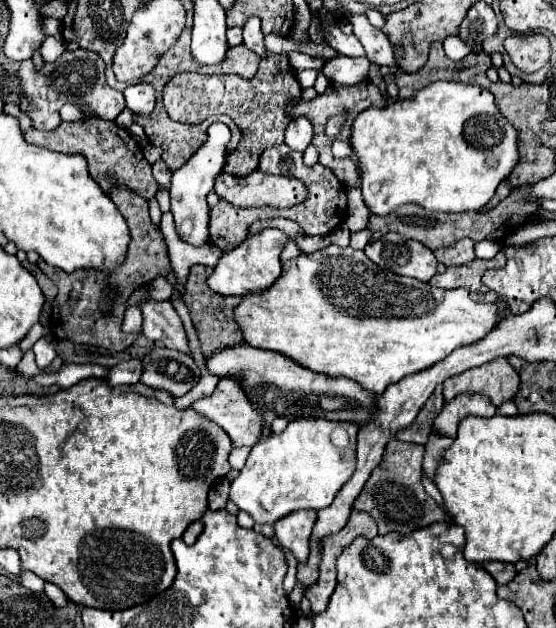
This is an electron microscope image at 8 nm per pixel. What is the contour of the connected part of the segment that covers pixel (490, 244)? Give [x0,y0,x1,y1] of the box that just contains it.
[474,241,500,259]

